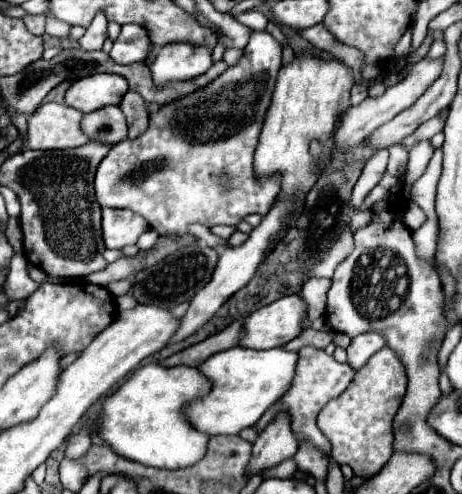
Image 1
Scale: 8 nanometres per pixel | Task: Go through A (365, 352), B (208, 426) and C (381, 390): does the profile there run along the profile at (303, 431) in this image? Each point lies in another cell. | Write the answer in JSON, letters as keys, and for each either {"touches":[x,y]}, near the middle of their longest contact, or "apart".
{"A":{"touches":[351,366]},"B":{"touches":[285,392]},"C":{"touches":[323,407]}}

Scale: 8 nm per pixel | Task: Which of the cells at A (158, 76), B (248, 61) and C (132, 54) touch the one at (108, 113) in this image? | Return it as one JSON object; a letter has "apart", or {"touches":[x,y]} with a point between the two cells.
{"A":"apart","B":{"touches":[117,142]},"C":"apart"}

